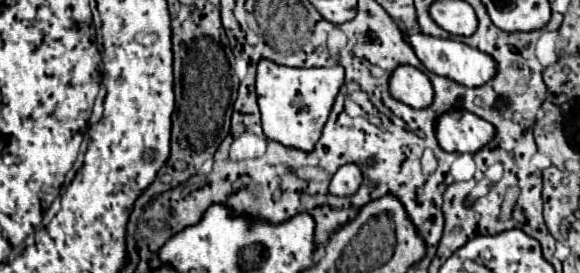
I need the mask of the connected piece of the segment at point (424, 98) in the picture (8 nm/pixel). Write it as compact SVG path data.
M401 65L393 71L391 75L391 95L413 107L413 109L425 109L433 103L433 87L431 81L427 79L425 73L421 73L415 67L409 65Z

